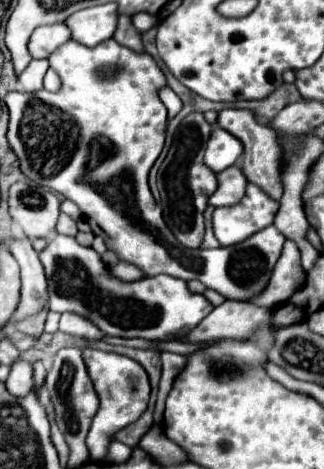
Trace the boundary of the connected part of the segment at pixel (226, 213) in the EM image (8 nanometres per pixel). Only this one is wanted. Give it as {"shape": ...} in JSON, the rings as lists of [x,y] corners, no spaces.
{"shape":[[[248,183],[246,195],[238,205],[218,207],[214,211],[214,235],[220,245],[236,245],[250,235],[272,225],[278,213],[278,201],[270,199],[260,187]]]}

